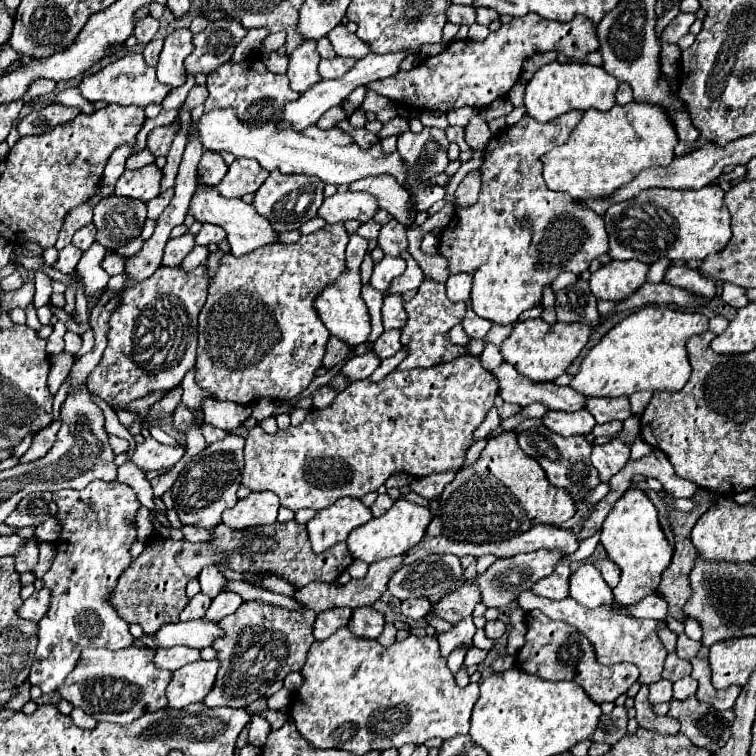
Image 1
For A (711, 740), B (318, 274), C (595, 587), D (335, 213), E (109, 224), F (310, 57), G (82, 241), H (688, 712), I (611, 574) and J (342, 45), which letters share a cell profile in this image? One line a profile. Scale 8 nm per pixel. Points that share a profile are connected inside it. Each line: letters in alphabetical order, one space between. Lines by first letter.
A H
B
C
D
E
F
G
I
J

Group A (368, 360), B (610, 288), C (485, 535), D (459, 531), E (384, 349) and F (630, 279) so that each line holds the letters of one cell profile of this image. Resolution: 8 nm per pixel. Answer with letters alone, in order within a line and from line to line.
A
B F
C D
E

